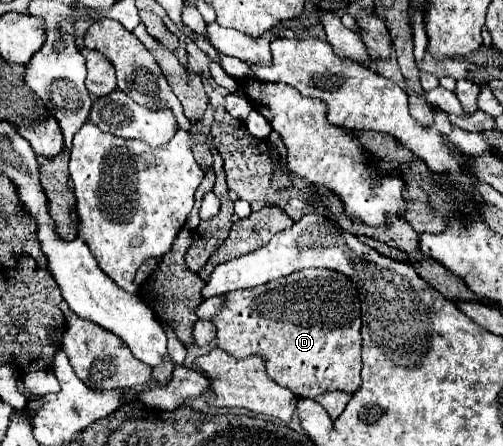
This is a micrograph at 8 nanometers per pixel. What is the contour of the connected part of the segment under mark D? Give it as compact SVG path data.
M304 268L304 270L298 270L298 272L292 272L288 276L282 276L282 278L276 278L276 280L270 280L262 286L256 286L256 288L246 288L246 290L234 290L230 294L224 296L226 298L226 304L222 308L222 312L218 316L212 318L216 330L218 330L218 346L232 354L234 358L244 358L244 356L250 356L250 354L260 354L262 358L266 358L266 368L268 368L268 374L272 376L272 380L276 380L280 386L292 390L298 398L316 398L318 394L322 392L330 392L330 390L344 390L344 392L356 392L356 388L360 386L360 368L362 368L362 362L360 362L360 344L362 344L362 338L360 338L360 298L358 298L358 290L354 286L354 282L336 272L336 270L328 270L328 268Z

